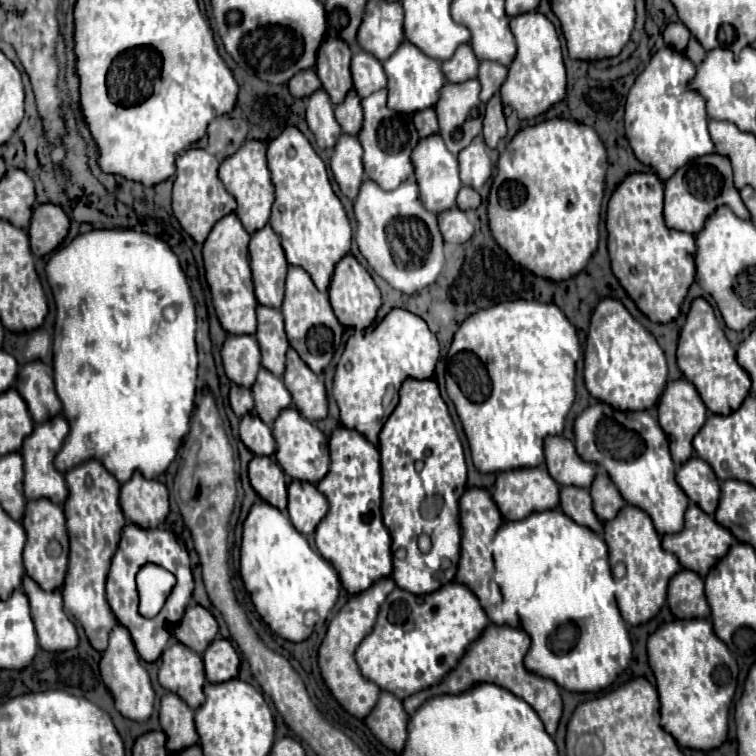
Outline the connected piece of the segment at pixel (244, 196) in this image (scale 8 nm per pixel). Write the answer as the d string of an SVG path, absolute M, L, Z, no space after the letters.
M248 140L234 156L226 158L220 164L218 176L220 176L222 184L226 186L226 190L238 202L236 214L238 214L242 226L250 234L264 228L264 224L270 218L270 208L272 208L272 202L274 202L274 186L272 186L270 172L268 172L268 166L266 166L266 144L260 142L260 140Z

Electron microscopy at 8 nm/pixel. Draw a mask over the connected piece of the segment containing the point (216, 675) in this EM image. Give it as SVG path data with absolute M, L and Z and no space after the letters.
M216 638L202 654L202 660L204 660L206 678L214 684L226 682L226 680L232 680L238 676L240 658L238 658L234 646L224 638Z

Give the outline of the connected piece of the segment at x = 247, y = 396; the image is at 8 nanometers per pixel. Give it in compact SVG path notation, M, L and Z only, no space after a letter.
M232 384L228 400L230 400L230 406L232 406L232 410L234 410L236 416L244 416L244 414L248 414L248 410L254 408L252 394L250 394L250 390L244 388L244 386L236 386L236 384Z

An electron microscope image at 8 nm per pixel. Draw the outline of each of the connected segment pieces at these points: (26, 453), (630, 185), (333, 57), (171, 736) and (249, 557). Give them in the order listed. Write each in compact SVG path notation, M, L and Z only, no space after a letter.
M54 416L48 422L36 424L34 432L24 438L22 444L22 458L24 458L24 496L28 500L36 498L48 498L56 504L64 504L64 498L68 496L68 488L64 482L64 476L54 468L54 458L62 448L64 438L68 436L68 422L64 416Z
M654 172L628 174L612 192L606 214L608 252L612 272L652 322L672 322L680 314L680 304L694 282L696 240L692 234L670 230L662 218L664 184Z
M326 38L320 46L316 74L332 104L340 104L352 88L350 56L350 46L346 42L340 42L340 38Z
M172 692L164 694L160 700L160 726L166 734L166 748L170 752L180 752L198 742L194 712Z
M254 502L248 510L248 516L242 524L242 544L240 544L240 578L242 584L256 608L256 612L262 616L262 620L270 626L272 632L276 632L280 638L288 642L302 642L310 636L310 630L304 626L304 614L308 610L318 612L320 616L326 616L332 606L336 604L340 580L336 570L328 560L324 560L318 552L314 552L308 544L308 540L288 522L288 516L284 516L280 510L276 510L268 502Z

